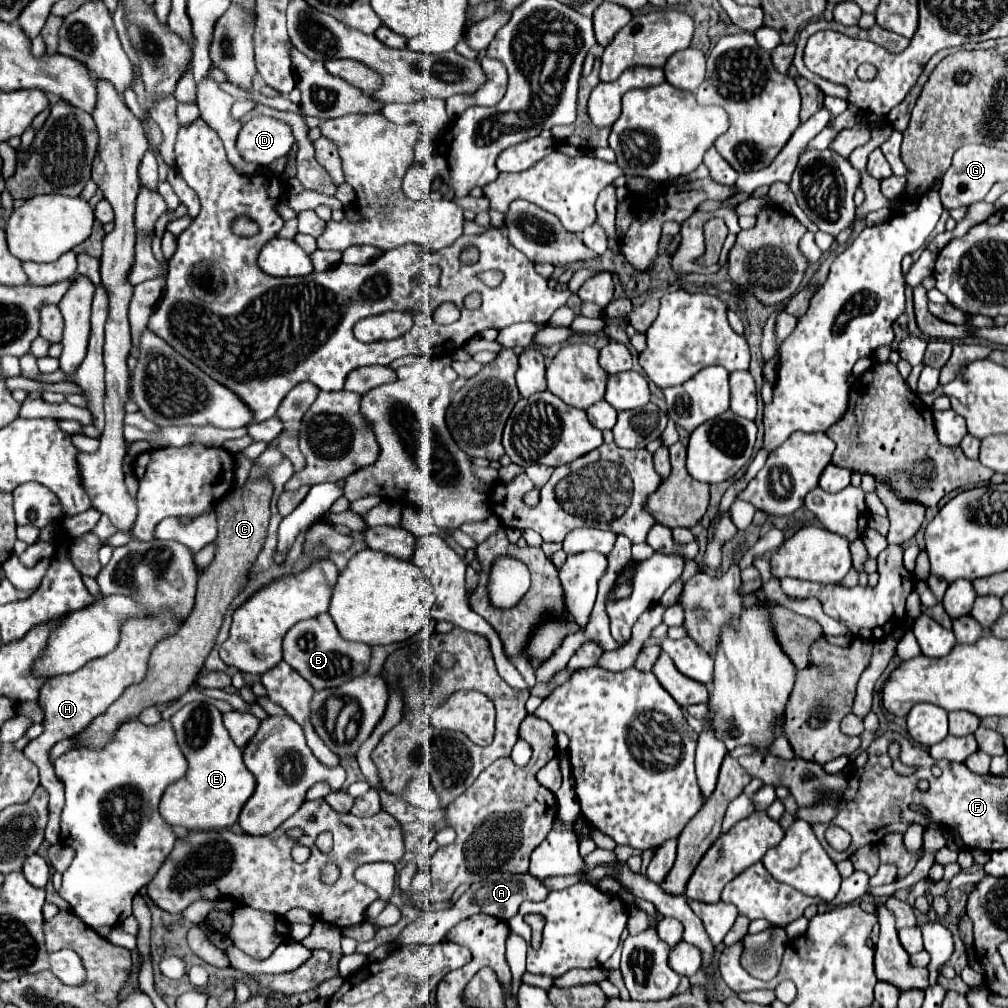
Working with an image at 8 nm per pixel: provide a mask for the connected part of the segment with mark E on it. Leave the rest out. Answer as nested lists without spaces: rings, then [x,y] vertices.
[[[186,703],[170,717],[176,729],[178,745],[188,759],[188,773],[172,783],[160,801],[160,817],[170,827],[186,827],[188,831],[224,829],[238,821],[244,803],[252,797],[256,777],[242,761],[242,749],[232,743],[230,733],[222,723],[222,713],[210,703]]]

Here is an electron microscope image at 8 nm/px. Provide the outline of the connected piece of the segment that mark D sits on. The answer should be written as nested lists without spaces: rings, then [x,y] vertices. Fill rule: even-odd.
[[[254,117],[240,129],[236,149],[244,161],[266,167],[284,157],[292,143],[294,135],[286,123],[272,117]]]

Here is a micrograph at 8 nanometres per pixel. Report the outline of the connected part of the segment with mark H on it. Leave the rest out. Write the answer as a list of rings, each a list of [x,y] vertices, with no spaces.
[[[168,607],[160,609],[160,613],[156,617],[146,617],[146,619],[130,619],[122,625],[122,635],[120,635],[120,643],[118,647],[100,657],[100,659],[92,659],[88,661],[88,665],[80,667],[76,673],[68,673],[68,675],[60,675],[54,679],[48,679],[40,691],[40,707],[44,711],[44,721],[42,721],[42,735],[32,739],[22,753],[38,765],[40,769],[40,777],[42,777],[42,787],[48,791],[50,795],[50,803],[48,803],[48,825],[46,825],[46,839],[50,845],[58,843],[58,833],[60,833],[60,813],[65,804],[64,784],[58,781],[58,777],[54,775],[52,765],[48,763],[48,751],[56,741],[68,739],[76,733],[80,733],[94,717],[98,717],[100,713],[104,713],[122,693],[128,685],[140,683],[146,675],[146,665],[148,665],[148,657],[150,651],[154,649],[154,645],[158,641],[162,641],[164,637],[174,635],[180,629],[182,621],[176,617],[176,613]]]

